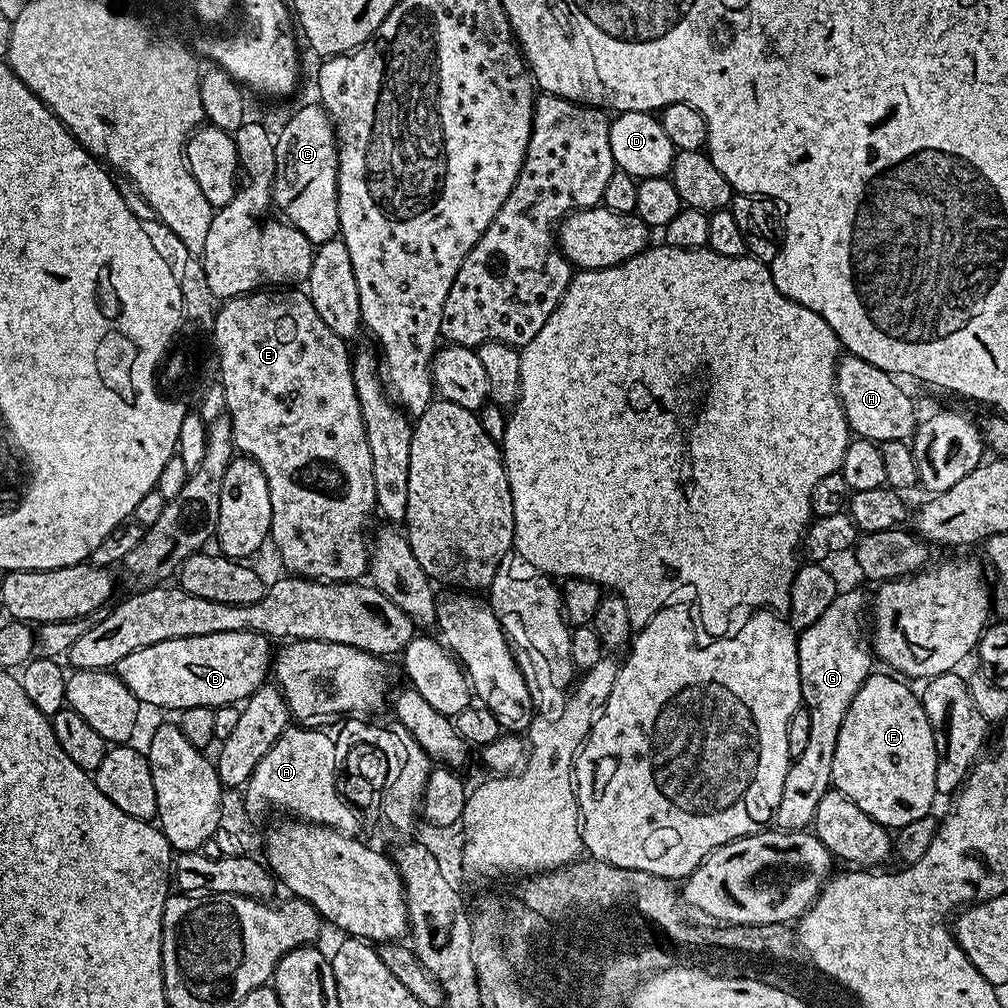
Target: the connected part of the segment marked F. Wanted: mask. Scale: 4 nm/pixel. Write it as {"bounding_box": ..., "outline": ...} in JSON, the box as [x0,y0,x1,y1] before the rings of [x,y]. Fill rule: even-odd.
{"bounding_box":[832,670,938,830],"outline":[[[876,670],[866,678],[858,694],[854,694],[854,702],[850,702],[846,718],[842,718],[842,730],[838,730],[838,746],[834,746],[832,783],[835,791],[850,798],[858,810],[870,814],[870,818],[889,830],[899,830],[933,811],[932,799],[938,796],[936,747],[932,727],[926,718],[926,710],[920,704],[919,695],[915,691],[912,693],[904,685],[907,683],[903,679],[884,672]]]}

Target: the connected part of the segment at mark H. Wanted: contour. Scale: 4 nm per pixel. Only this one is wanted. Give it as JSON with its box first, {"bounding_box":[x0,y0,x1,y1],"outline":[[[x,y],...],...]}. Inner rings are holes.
{"bounding_box":[836,354,916,444],"outline":[[[851,354],[841,355],[836,365],[836,393],[848,419],[853,437],[875,440],[885,444],[891,440],[911,441],[916,430],[916,404],[904,393],[904,388],[893,373]]]}

